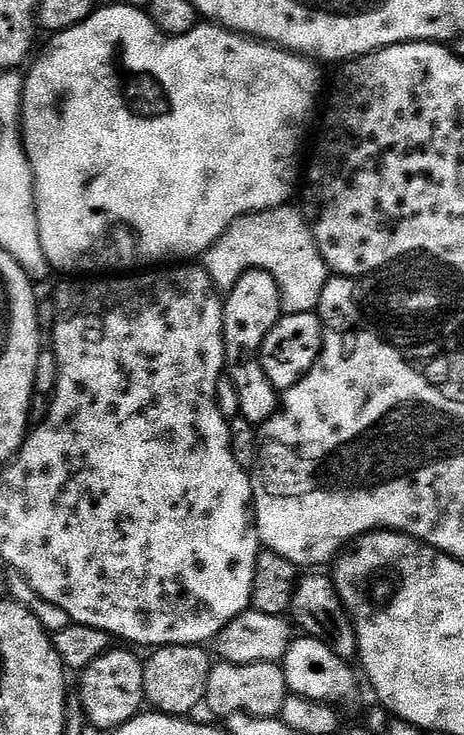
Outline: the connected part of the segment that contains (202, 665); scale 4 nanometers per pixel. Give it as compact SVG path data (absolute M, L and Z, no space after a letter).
M168 644L165 648L157 648L151 653L152 657L144 660L144 699L155 711L164 712L167 716L193 715L196 707L205 703L204 695L208 689L208 679L212 673L213 657L208 657L209 649L194 644Z

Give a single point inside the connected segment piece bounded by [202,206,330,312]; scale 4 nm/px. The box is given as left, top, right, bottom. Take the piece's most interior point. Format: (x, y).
(280, 242)

